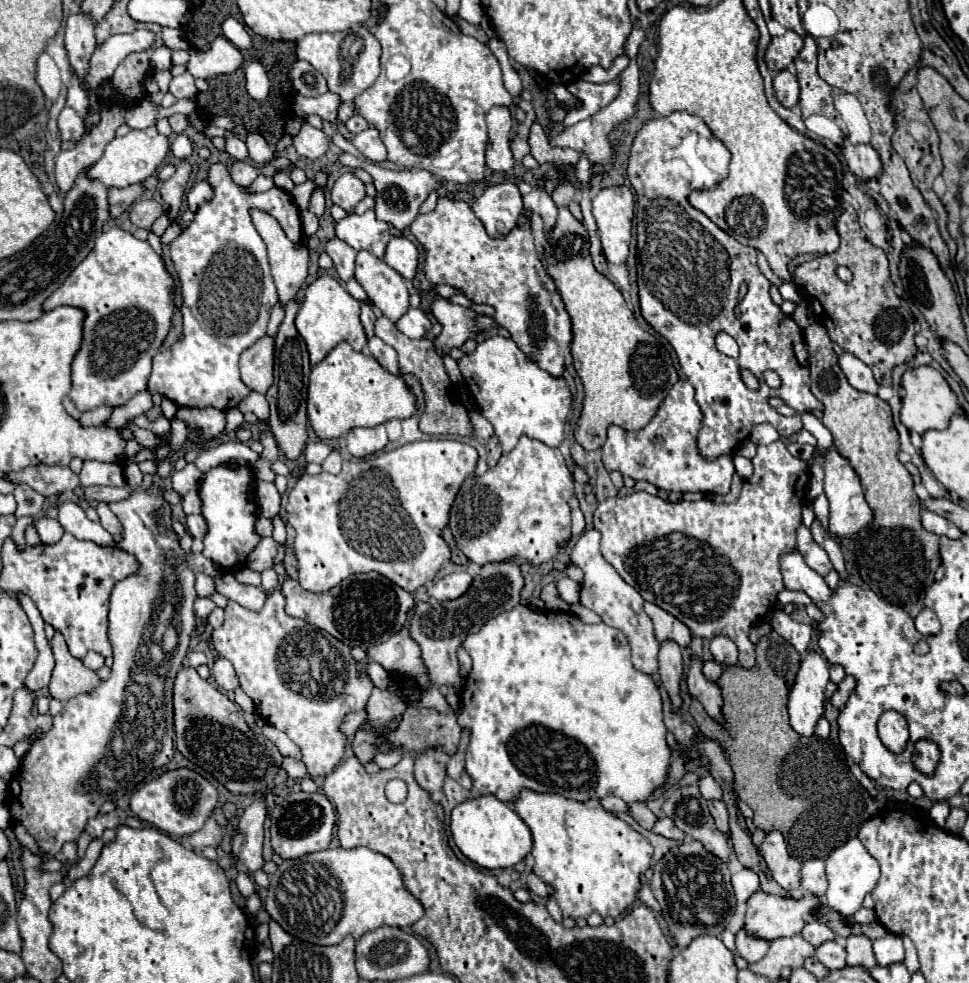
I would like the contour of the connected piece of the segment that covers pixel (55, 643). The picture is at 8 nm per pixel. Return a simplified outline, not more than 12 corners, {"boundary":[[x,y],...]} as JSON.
{"boundary":[[58,630],[56,658],[48,686],[52,698],[66,702],[100,684],[96,672],[68,652]]}

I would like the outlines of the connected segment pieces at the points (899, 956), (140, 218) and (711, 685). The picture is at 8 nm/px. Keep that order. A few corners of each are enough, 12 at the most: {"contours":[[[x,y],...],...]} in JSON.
{"contours":[[[898,934],[874,940],[880,966],[904,962],[904,944]],[[140,200],[130,210],[138,228],[150,230],[164,212],[156,200]],[[690,658],[688,692],[710,718],[724,726],[722,692],[702,674],[702,660]]]}

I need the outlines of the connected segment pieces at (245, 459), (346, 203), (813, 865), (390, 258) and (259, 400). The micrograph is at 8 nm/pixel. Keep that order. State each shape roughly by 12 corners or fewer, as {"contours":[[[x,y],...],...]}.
{"contours":[[[242,442],[204,448],[196,460],[202,472],[226,462],[252,466],[259,455]],[[352,172],[332,186],[332,202],[352,212],[366,186]],[[824,860],[802,866],[802,888],[824,896],[828,888]],[[404,236],[392,238],[384,262],[412,280],[418,246]],[[252,391],[237,408],[252,412],[260,422],[269,418],[265,395]]]}

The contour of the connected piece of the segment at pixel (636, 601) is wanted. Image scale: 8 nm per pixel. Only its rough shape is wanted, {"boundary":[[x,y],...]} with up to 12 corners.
{"boundary":[[600,532],[572,548],[580,604],[618,628],[632,664],[654,674],[660,642],[642,596],[600,554]]}

